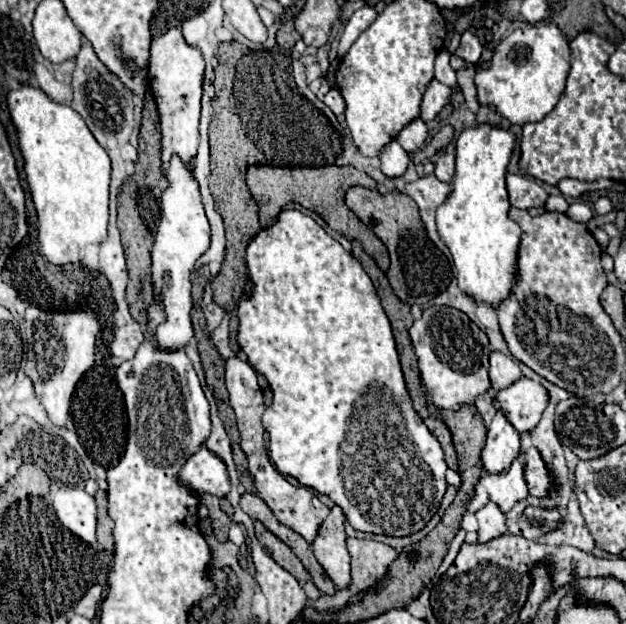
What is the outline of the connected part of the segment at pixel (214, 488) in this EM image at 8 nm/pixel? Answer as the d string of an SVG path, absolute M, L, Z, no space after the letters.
M201 447L199 453L185 463L185 467L179 473L179 479L197 493L225 497L231 491L225 463L219 457L215 457L207 447Z

